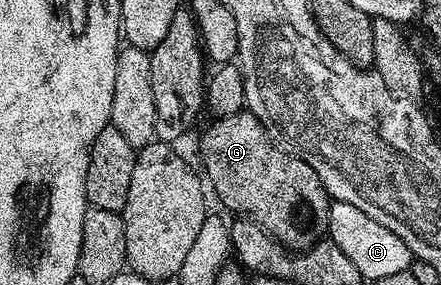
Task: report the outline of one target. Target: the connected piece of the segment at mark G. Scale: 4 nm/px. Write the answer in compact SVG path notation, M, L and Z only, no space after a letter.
M248 109L231 115L211 118L211 123L202 131L198 147L202 150L202 163L206 166L205 178L214 182L218 199L230 211L249 217L273 239L292 251L304 251L327 234L330 226L331 198L327 195L318 174L298 155L292 155L268 134L262 122Z

